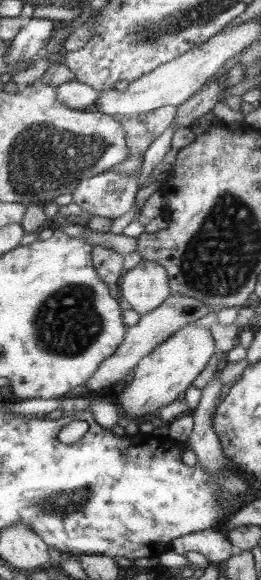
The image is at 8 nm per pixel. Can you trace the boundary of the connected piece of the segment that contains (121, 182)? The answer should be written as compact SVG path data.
M106 171L78 183L72 190L73 202L82 211L102 218L120 218L134 208L138 192L136 171L116 173Z

